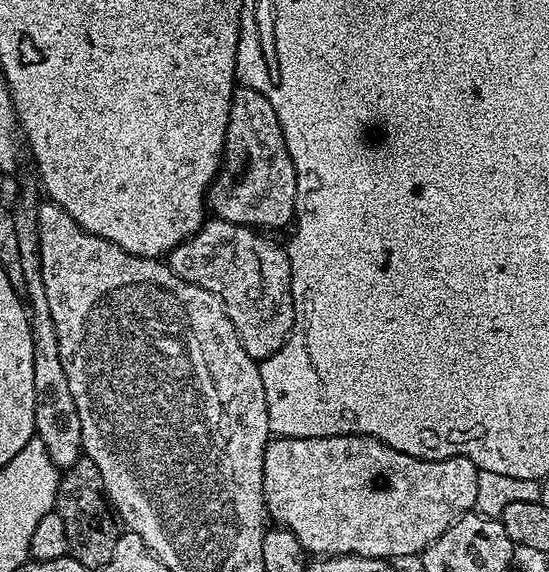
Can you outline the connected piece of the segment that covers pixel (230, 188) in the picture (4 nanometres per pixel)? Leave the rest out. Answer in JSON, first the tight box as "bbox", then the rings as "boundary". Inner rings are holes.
{"bbox":[206,86,296,230],"boundary":[[[240,86],[233,91],[225,126],[224,152],[226,167],[222,166],[216,172],[216,179],[206,193],[211,215],[248,230],[280,228],[287,220],[289,223],[296,210],[296,171],[272,107],[250,86]],[[244,160],[248,163],[245,168]]]}

